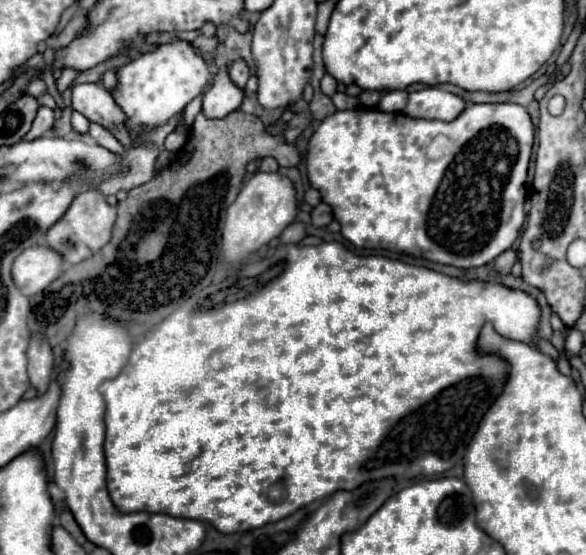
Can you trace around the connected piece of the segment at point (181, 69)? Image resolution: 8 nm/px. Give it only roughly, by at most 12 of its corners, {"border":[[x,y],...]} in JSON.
{"border":[[188,41],[118,69],[134,135],[166,123],[214,79]]}

